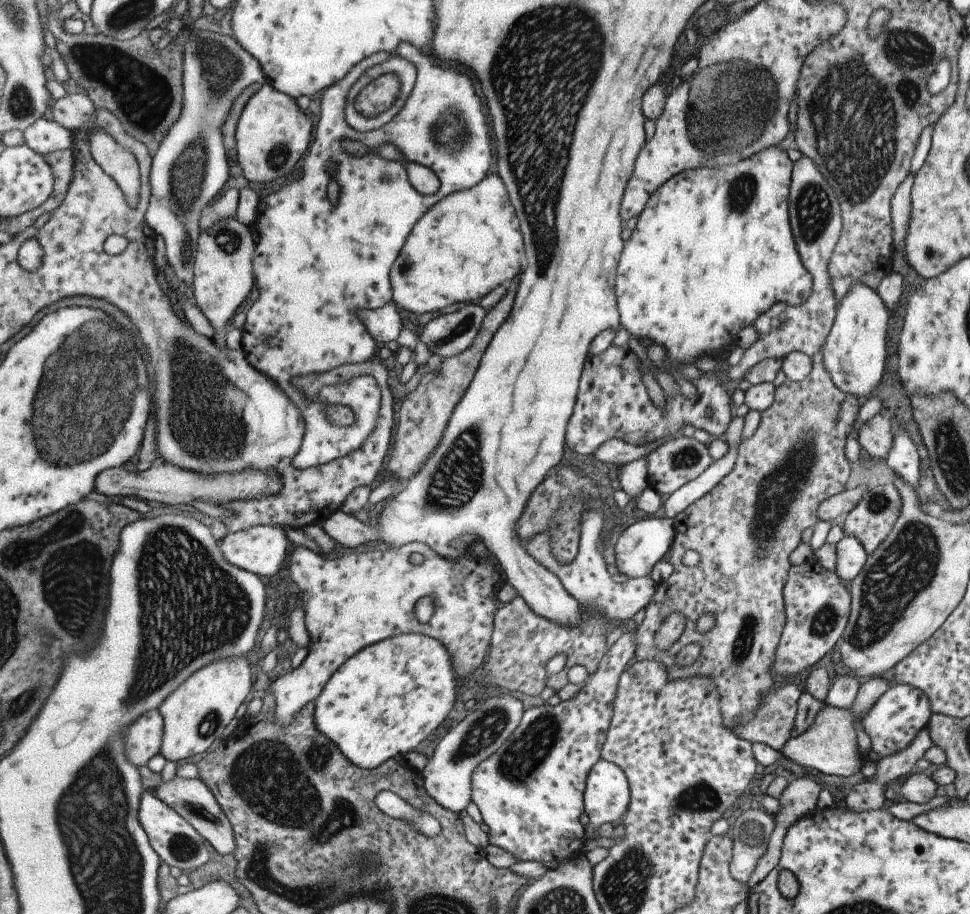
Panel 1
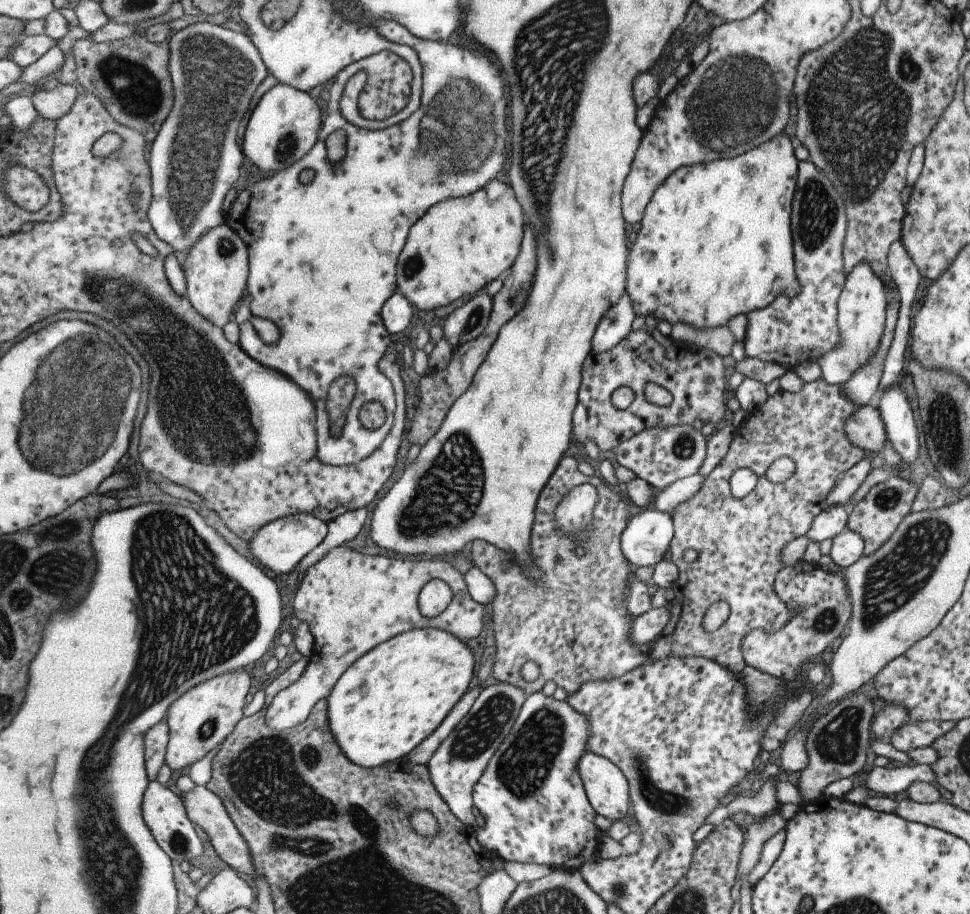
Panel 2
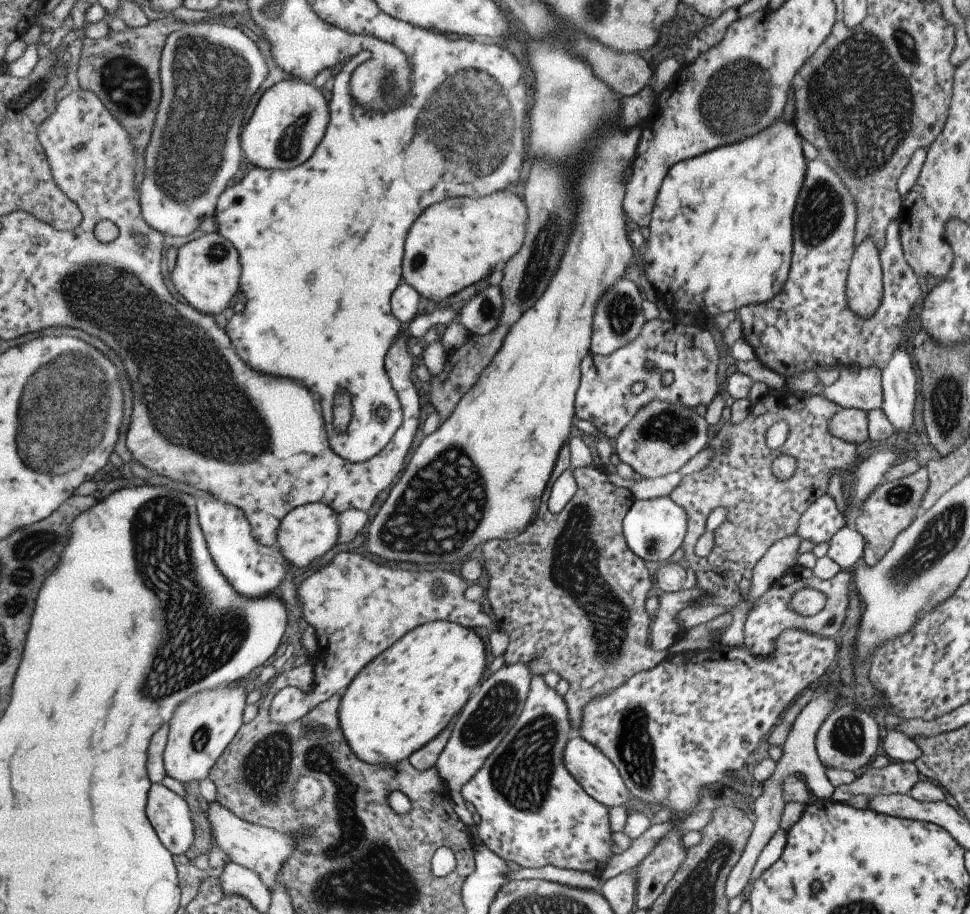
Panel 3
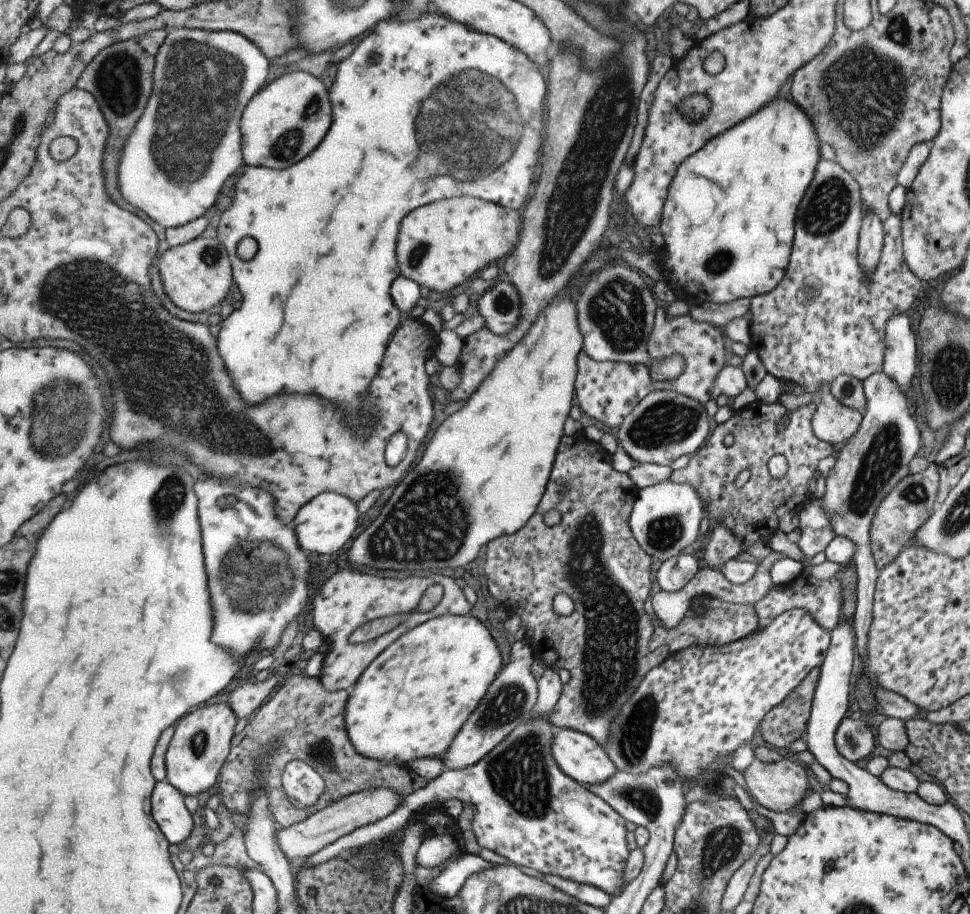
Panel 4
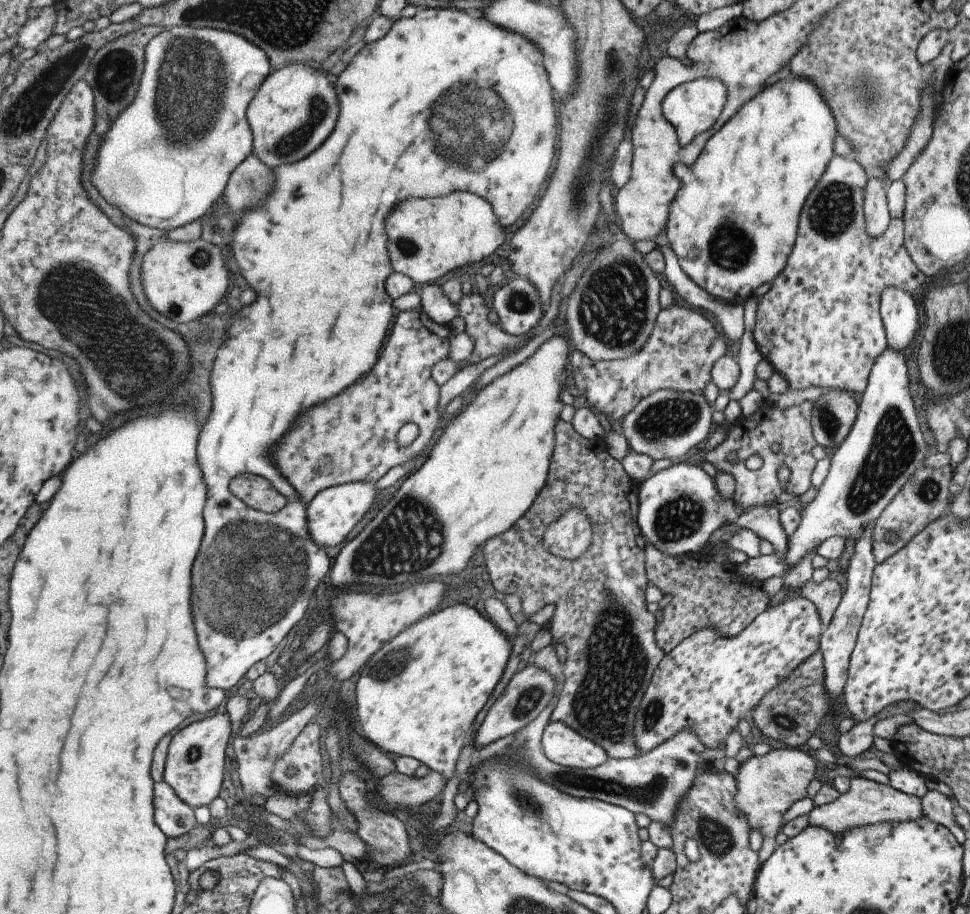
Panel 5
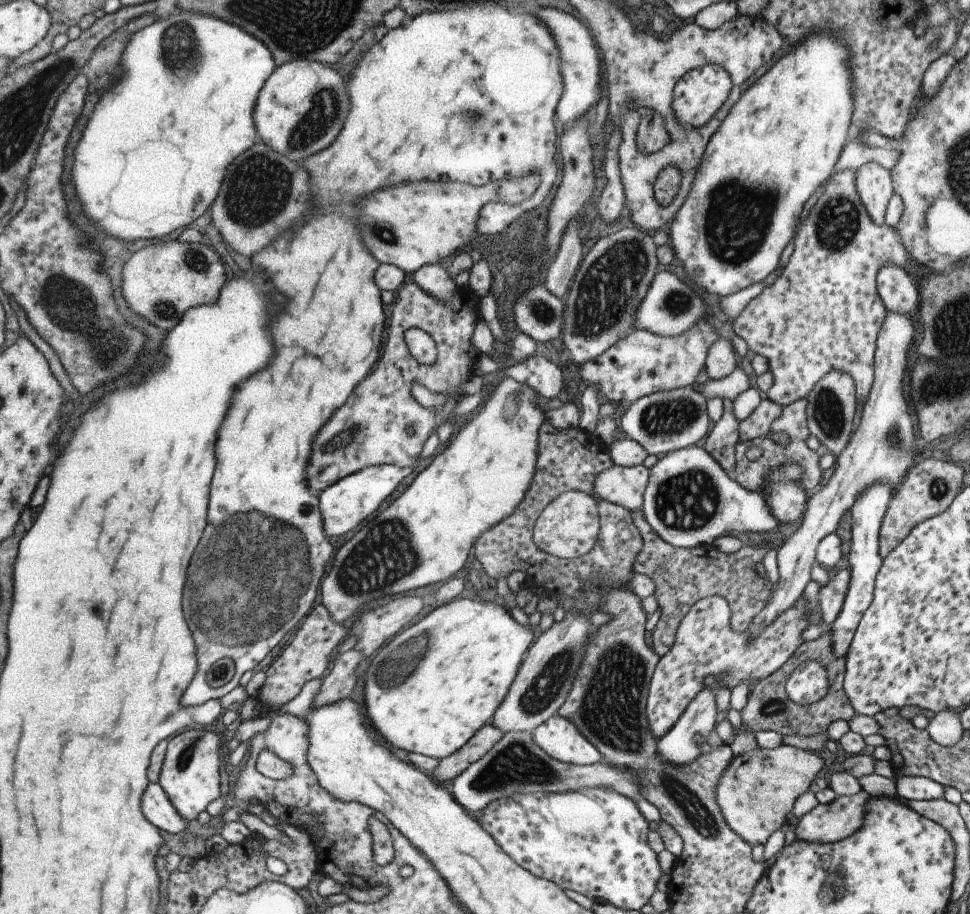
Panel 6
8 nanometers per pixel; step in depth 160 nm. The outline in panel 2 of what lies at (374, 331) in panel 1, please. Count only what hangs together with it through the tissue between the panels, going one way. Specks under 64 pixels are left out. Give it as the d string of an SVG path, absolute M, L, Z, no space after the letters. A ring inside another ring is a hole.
M397 290L391 295L391 298L383 302L381 320L383 320L383 326L396 341L399 340L401 332L407 328L407 324L411 322L414 311L412 304L405 300Z

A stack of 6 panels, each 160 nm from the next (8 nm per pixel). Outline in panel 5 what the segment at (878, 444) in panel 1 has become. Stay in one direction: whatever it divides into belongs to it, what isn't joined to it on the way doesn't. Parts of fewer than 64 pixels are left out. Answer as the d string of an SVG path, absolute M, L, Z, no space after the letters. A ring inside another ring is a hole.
M831 389L812 402L810 423L816 444L831 452L843 442L855 420L857 400L851 392Z

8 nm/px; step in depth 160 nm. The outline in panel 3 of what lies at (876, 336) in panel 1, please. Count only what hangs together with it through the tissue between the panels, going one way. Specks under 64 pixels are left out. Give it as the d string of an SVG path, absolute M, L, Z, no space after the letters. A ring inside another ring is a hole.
M871 239L861 241L852 252L846 287L844 290L848 308L856 317L873 316L882 295L882 272L878 250Z

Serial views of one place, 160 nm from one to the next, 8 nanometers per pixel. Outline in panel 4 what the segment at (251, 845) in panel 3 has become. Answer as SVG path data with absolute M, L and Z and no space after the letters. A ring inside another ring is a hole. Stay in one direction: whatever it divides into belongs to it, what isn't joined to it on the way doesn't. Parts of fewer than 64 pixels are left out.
M379 787L359 791L340 798L334 803L329 803L326 807L322 807L317 812L305 817L302 821L276 830L275 840L279 850L281 850L280 853L286 860L298 858L302 861L339 837L348 835L351 831L363 825L374 823L376 820L391 814L397 808L402 798L392 790Z

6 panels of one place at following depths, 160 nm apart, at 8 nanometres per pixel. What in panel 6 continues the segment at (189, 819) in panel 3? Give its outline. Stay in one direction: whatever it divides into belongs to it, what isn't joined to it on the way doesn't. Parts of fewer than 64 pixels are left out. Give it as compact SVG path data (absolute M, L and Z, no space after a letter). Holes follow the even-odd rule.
M151 783L146 794L143 798L143 812L155 826L167 832L180 833L191 825L174 807L160 783Z

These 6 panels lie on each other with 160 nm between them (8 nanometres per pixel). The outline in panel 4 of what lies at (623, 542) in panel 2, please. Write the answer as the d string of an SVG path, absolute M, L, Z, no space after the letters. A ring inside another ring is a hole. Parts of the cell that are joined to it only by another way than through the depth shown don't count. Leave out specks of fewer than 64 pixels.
M667 480L637 490L628 516L628 525L639 548L651 558L664 561L677 556L682 548L698 539L697 533L702 516L702 501L694 487Z

